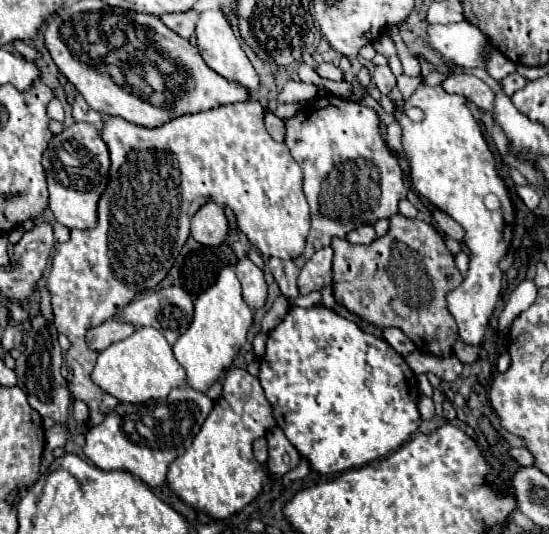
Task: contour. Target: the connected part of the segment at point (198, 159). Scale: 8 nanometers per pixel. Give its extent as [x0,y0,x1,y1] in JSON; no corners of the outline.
[46,100,310,426]

